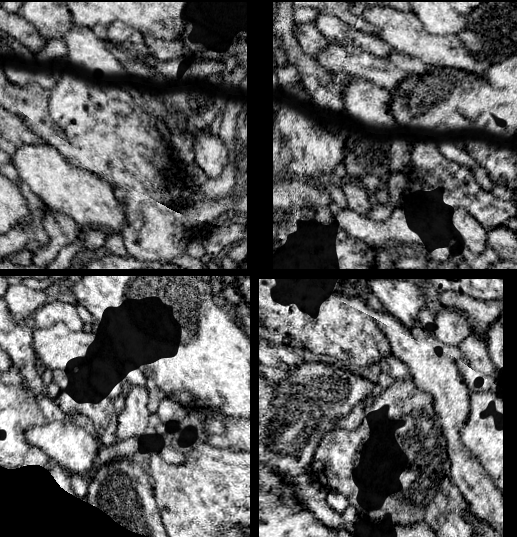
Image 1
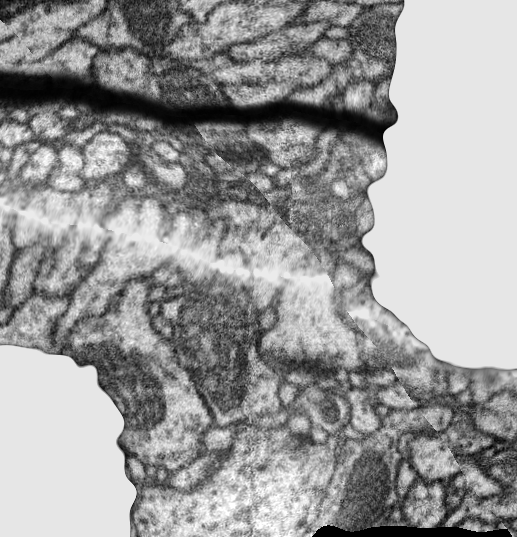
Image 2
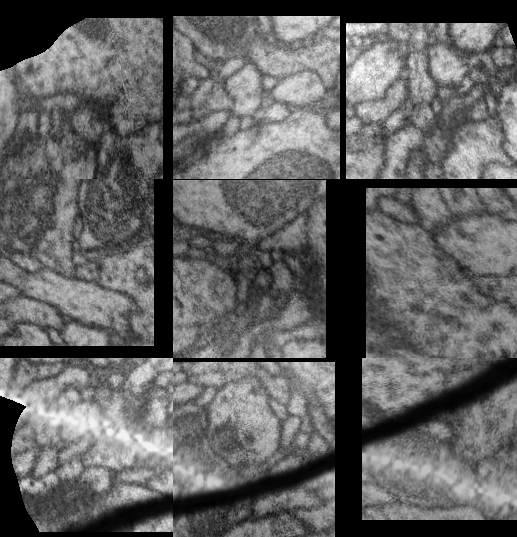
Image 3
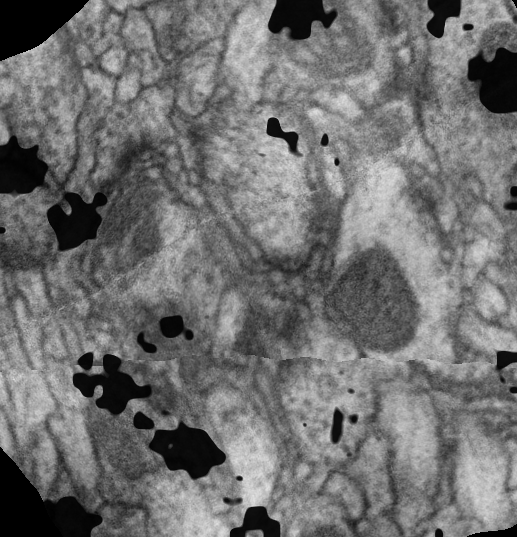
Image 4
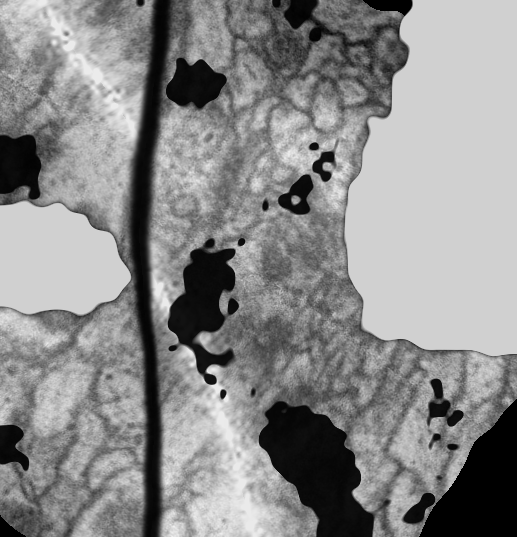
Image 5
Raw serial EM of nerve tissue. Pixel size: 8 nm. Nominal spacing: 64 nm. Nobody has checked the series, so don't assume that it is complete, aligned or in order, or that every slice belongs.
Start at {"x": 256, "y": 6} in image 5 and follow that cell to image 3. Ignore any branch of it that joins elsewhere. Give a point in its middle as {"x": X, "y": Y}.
{"x": 20, "y": 309}

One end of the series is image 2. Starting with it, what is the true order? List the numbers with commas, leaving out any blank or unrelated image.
2, 3, 1, 4, 5

